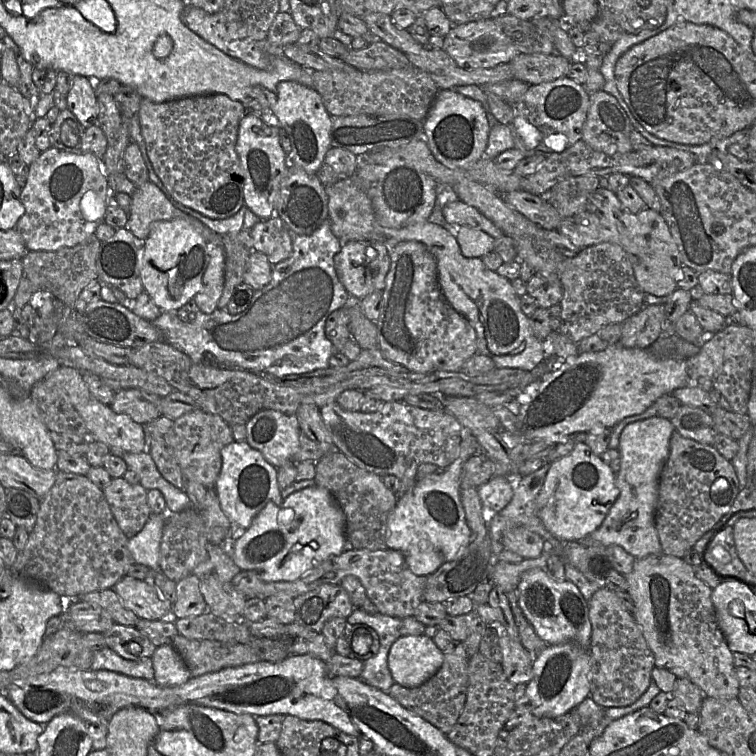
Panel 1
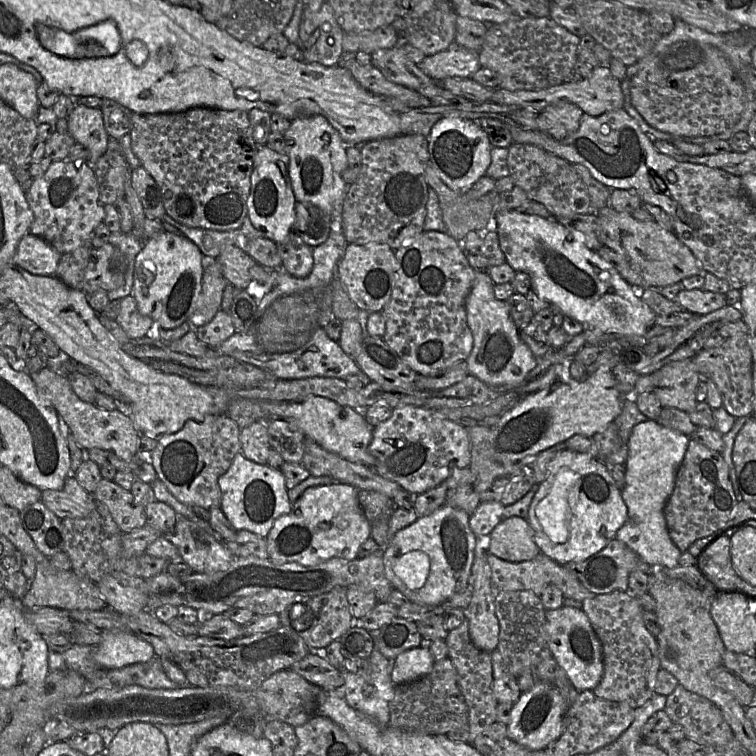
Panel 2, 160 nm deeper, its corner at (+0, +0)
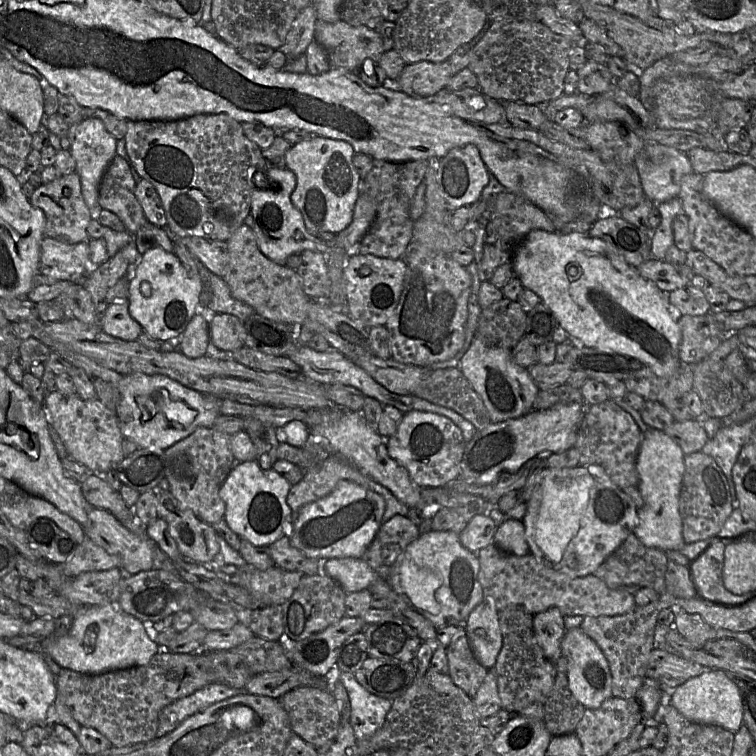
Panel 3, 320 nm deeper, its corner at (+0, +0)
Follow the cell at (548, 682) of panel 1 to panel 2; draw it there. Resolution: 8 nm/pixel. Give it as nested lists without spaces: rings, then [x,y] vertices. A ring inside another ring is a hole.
[[[539,680],[530,690],[521,693],[511,712],[507,732],[510,739],[529,750],[542,750],[555,741],[562,730],[568,705],[559,690]]]

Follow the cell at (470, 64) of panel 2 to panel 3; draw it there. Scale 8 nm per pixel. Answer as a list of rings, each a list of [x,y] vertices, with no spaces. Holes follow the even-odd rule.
[[[448,60],[407,64],[395,81],[395,87],[414,97],[433,96],[444,89],[454,76]]]

